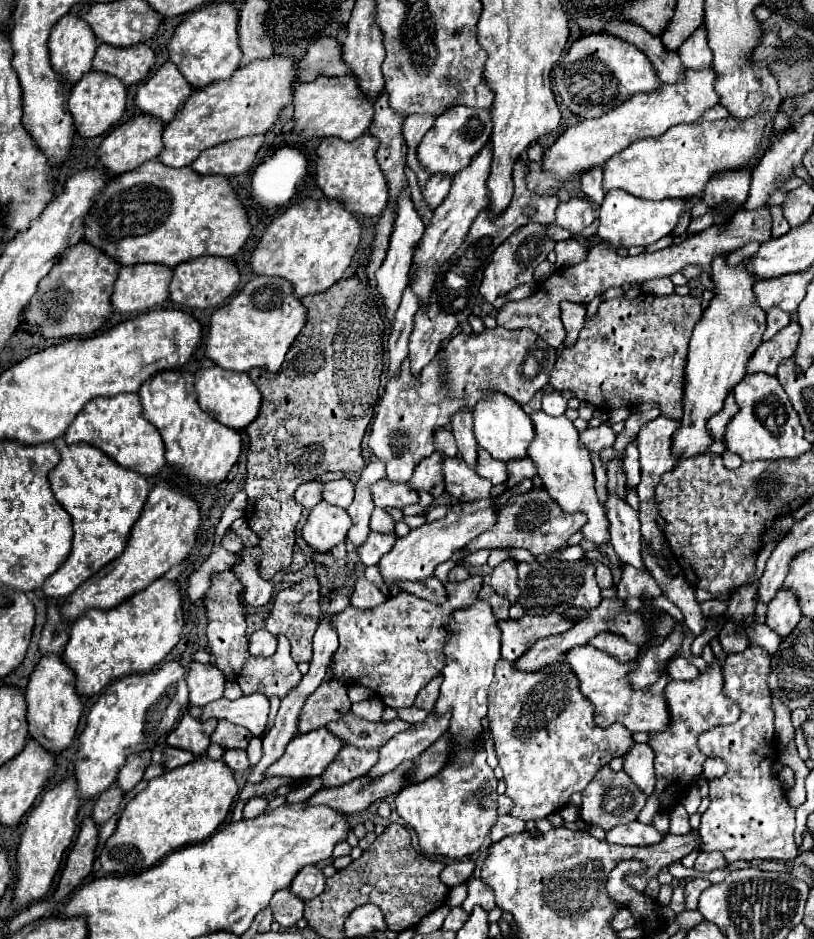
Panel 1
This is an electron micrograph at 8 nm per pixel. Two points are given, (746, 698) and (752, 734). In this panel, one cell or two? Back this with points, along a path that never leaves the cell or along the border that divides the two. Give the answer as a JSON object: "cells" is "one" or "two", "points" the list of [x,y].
{"cells":"one","points":[[759,707],[761,720]]}

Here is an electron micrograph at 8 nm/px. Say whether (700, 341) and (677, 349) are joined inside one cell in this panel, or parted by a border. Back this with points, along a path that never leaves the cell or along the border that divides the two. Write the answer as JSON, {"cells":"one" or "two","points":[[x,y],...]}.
{"cells":"two","points":[[679,420],[684,412],[684,375],[689,351],[689,340],[694,327],[703,317],[703,310]]}

